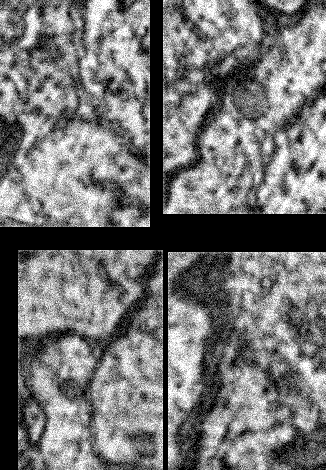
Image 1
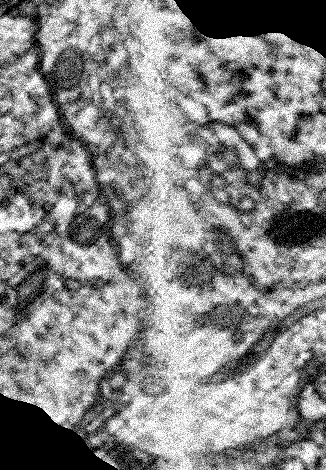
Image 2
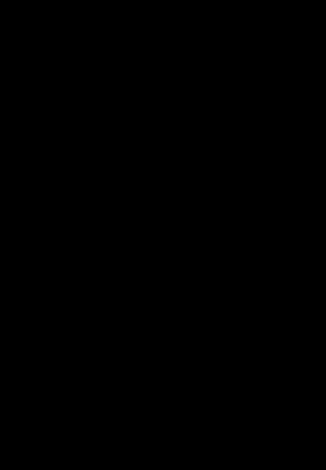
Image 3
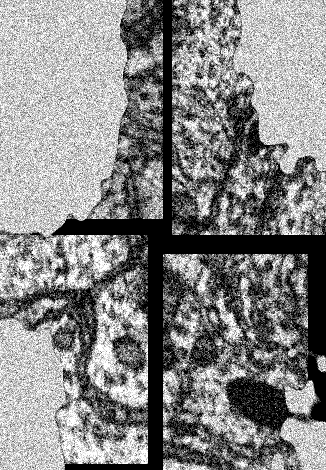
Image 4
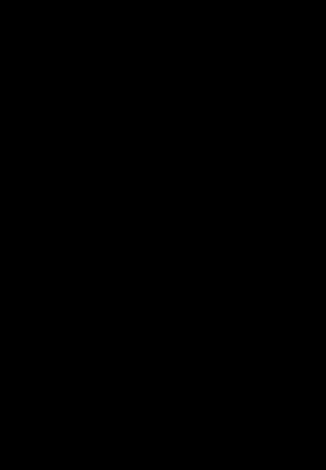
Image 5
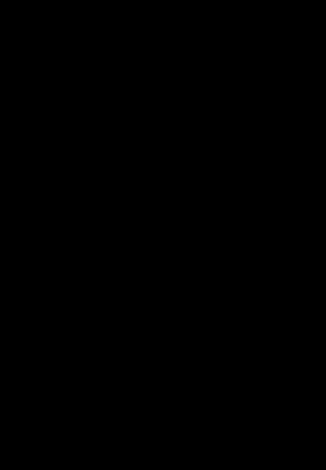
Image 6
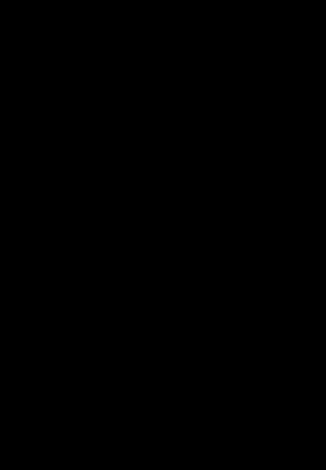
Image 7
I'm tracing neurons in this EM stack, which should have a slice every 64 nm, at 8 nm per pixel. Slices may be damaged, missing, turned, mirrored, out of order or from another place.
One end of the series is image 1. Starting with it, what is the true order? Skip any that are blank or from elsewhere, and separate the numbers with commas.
1, 2, 4

